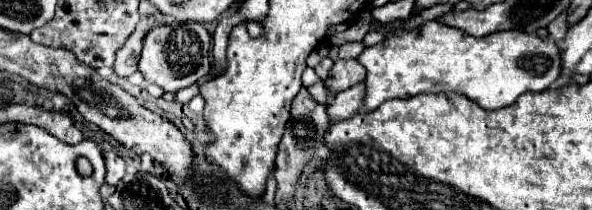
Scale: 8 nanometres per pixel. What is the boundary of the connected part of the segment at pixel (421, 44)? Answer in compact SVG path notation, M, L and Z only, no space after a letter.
M439 20L425 22L415 30L401 30L385 36L385 40L377 46L365 48L363 54L357 56L357 62L365 66L365 98L363 110L373 112L385 100L391 98L411 98L419 92L457 92L477 102L485 110L499 110L513 104L525 92L543 92L547 90L561 74L559 46L551 38L539 38L535 34L525 32L493 32L483 38L475 38L465 34L459 28L443 26Z

